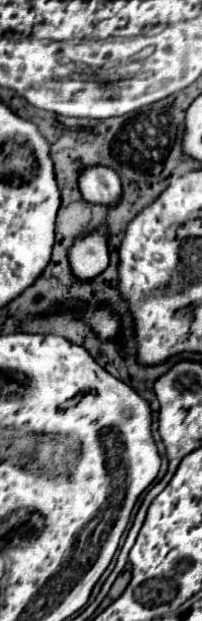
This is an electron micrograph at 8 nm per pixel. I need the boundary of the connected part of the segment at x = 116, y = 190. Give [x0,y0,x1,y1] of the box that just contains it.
[80,166,122,208]

